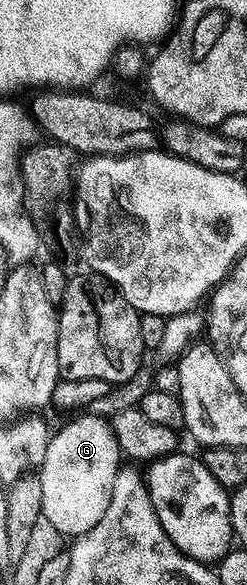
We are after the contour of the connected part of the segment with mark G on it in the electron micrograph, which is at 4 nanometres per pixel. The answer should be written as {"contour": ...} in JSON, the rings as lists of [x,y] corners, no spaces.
{"contour":[[[94,414],[77,415],[76,417],[80,417],[70,421],[59,432],[57,429],[51,435],[38,476],[40,486],[44,490],[42,516],[48,518],[48,522],[52,522],[52,526],[56,526],[56,530],[60,530],[63,538],[82,536],[88,530],[92,530],[92,526],[96,526],[96,522],[100,522],[100,518],[104,518],[104,510],[108,510],[108,502],[112,498],[112,482],[120,467],[120,461],[118,461],[120,451],[111,425],[101,415],[90,415]]]}

